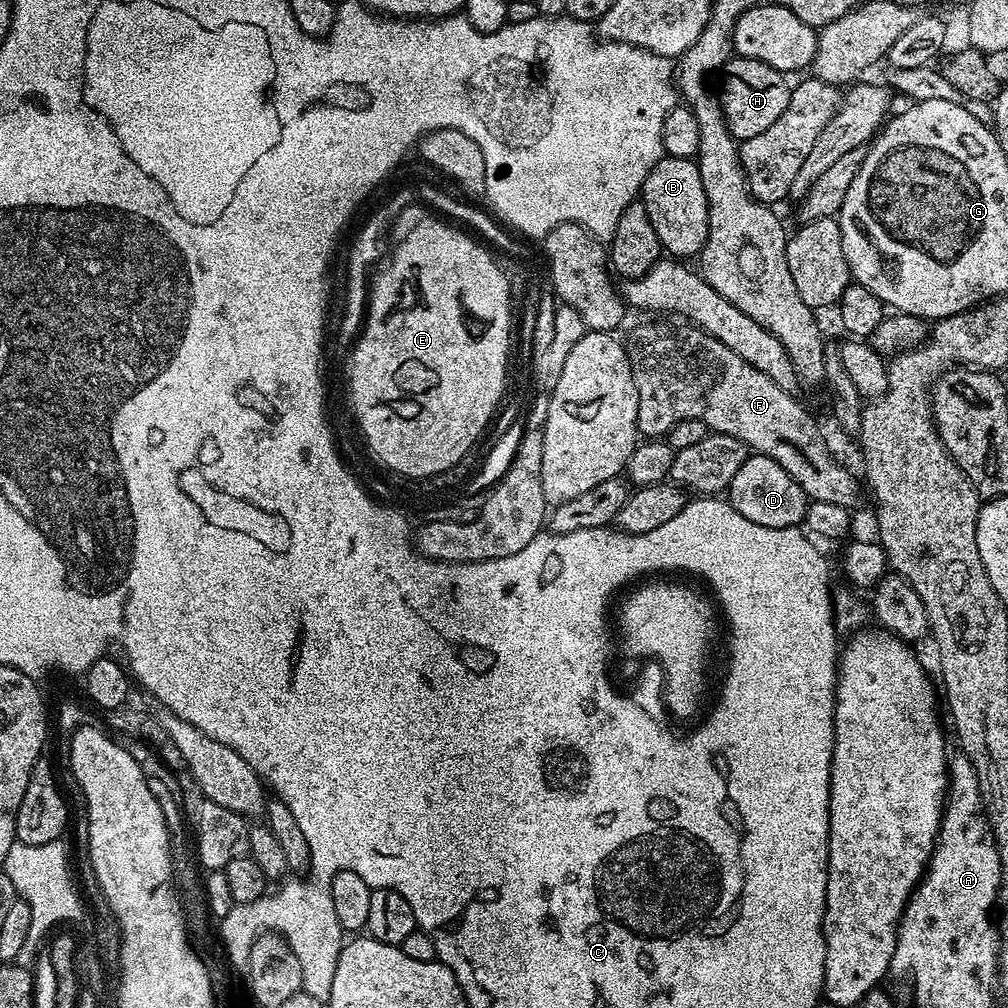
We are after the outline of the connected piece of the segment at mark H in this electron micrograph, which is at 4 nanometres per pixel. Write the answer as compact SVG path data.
M736 56L724 65L723 76L724 81L721 82L720 88L718 87L718 99L730 134L736 141L743 142L754 138L754 134L762 134L762 130L774 126L774 122L778 122L778 118L782 118L782 114L787 110L792 88L785 73L757 60Z

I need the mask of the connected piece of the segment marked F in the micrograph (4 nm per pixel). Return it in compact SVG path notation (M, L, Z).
M656 318L653 324L640 324L626 339L628 361L634 374L638 390L638 422L636 431L644 438L663 437L674 426L686 418L698 418L714 432L725 432L747 444L753 453L770 458L786 470L802 486L809 501L834 502L852 510L860 500L860 484L839 464L831 460L832 452L824 445L824 436L816 420L799 404L793 393L782 390L762 370L754 370L750 362L738 358L734 350L722 346L718 338L706 334L702 329L687 322L663 324Z

